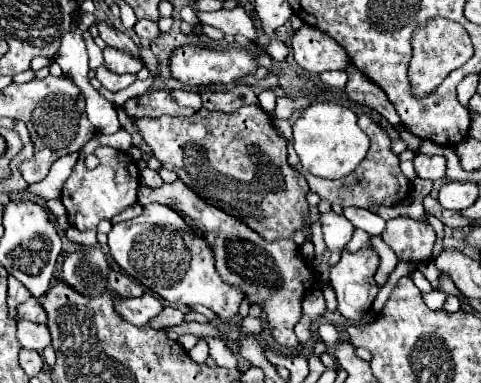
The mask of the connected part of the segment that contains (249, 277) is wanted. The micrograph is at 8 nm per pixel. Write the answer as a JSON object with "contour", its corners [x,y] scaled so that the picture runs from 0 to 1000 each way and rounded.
{"contour":[[[378,470],[337,480],[333,491],[308,491],[291,480],[287,527],[295,538],[312,527],[328,527],[387,564],[407,590],[407,601],[441,637],[441,653],[449,668],[449,700],[462,731],[491,752],[503,752],[503,762],[528,794],[545,794],[561,867],[578,898],[599,903],[599,909],[620,903],[620,883],[607,856],[628,825],[628,783],[632,783],[632,768],[640,768],[628,736],[636,731],[636,715],[653,715],[653,710],[640,695],[640,684],[620,668],[620,642],[611,627],[603,621],[582,621],[565,632],[549,627],[536,606],[516,595],[503,574],[470,559],[466,548],[441,533],[428,533]]]}

